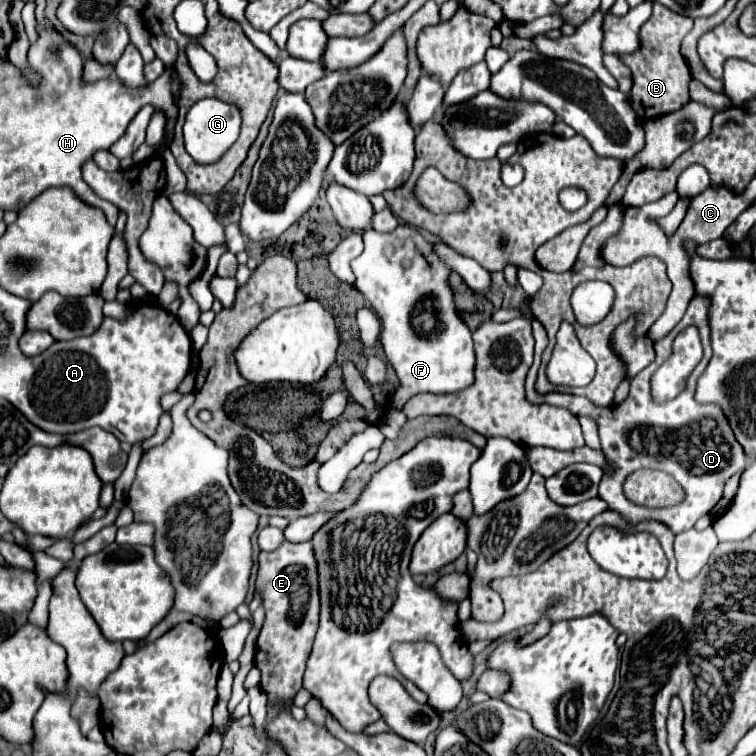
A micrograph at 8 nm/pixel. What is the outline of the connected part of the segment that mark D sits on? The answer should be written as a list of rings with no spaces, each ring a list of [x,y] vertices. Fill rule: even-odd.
[[[692,298],[692,302],[690,302],[684,318],[678,322],[678,326],[666,338],[654,342],[656,360],[634,376],[628,398],[622,404],[612,404],[612,406],[596,406],[594,402],[590,402],[588,398],[582,398],[582,396],[572,396],[572,400],[554,400],[552,394],[546,394],[550,398],[536,394],[534,392],[536,372],[540,366],[542,348],[546,348],[546,344],[548,344],[548,336],[546,336],[544,326],[538,320],[532,322],[532,328],[534,328],[534,338],[536,338],[536,354],[534,354],[534,364],[526,376],[526,400],[530,404],[560,406],[560,408],[570,410],[574,416],[588,416],[598,424],[602,454],[610,468],[602,474],[602,480],[598,486],[598,496],[608,502],[608,508],[614,512],[620,512],[620,516],[630,524],[638,524],[638,520],[658,520],[658,522],[666,524],[674,534],[690,530],[700,516],[710,514],[710,510],[722,498],[724,482],[732,474],[742,472],[746,468],[746,456],[744,456],[744,450],[740,448],[740,444],[736,442],[736,438],[728,426],[728,420],[720,412],[720,408],[716,408],[716,404],[696,404],[694,399],[696,382],[712,356],[710,332],[708,332],[708,304],[704,304],[704,300]],[[692,324],[702,324],[700,340],[702,340],[704,356],[690,374],[690,378],[687,379],[685,390],[682,390],[674,400],[658,404],[652,400],[652,394],[650,394],[650,378],[656,372],[656,368],[660,366],[660,362],[666,362],[670,358],[672,342],[674,342],[676,334]],[[650,426],[660,426],[664,430],[680,430],[680,428],[688,426],[688,432],[646,432]],[[630,434],[634,434],[634,440],[630,438]],[[638,468],[664,470],[670,476],[674,476],[676,482],[680,486],[684,486],[684,490],[686,490],[684,504],[672,506],[672,508],[662,508],[662,510],[648,510],[648,508],[634,506],[632,502],[628,502],[626,496],[622,494],[622,482],[624,482],[624,476],[628,476],[628,472],[634,472]]]

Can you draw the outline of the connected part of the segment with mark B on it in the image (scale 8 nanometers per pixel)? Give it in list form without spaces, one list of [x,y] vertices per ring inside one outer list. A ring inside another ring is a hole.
[[[654,4],[652,18],[638,32],[640,48],[632,54],[618,54],[618,58],[632,72],[632,88],[628,94],[630,106],[634,108],[640,120],[662,116],[662,112],[672,112],[678,106],[684,106],[690,100],[689,85],[692,80],[691,70],[684,56],[680,54],[680,42],[690,32],[692,20],[680,16],[662,4]]]

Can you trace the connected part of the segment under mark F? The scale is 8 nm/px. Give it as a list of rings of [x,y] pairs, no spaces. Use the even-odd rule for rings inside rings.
[[[408,224],[398,226],[390,234],[382,234],[376,230],[364,232],[364,252],[352,260],[352,272],[356,276],[356,290],[366,298],[370,308],[376,312],[382,330],[380,330],[380,342],[384,346],[386,360],[394,366],[400,386],[396,388],[390,408],[402,410],[408,398],[420,394],[420,392],[458,392],[460,388],[466,388],[474,380],[474,348],[472,348],[472,332],[470,328],[456,316],[454,304],[452,304],[452,292],[448,286],[450,270],[438,260],[438,256],[432,250],[432,242],[428,242],[420,232],[410,228]],[[430,300],[432,310],[436,312],[436,326],[430,332],[416,332],[412,326],[412,314],[418,302]]]

